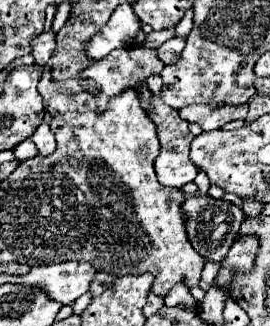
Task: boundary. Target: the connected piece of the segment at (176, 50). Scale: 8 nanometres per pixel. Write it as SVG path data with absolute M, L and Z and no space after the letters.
M175 36L175 38L167 40L165 44L161 44L161 46L157 48L157 54L159 54L159 58L161 58L165 64L173 64L173 62L181 56L183 48L185 48L185 38L183 38L183 36Z

